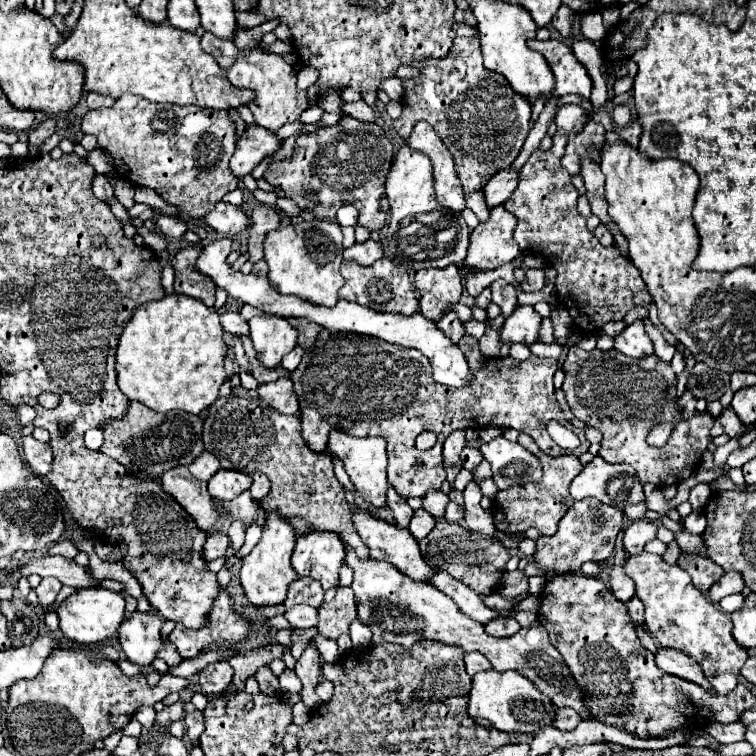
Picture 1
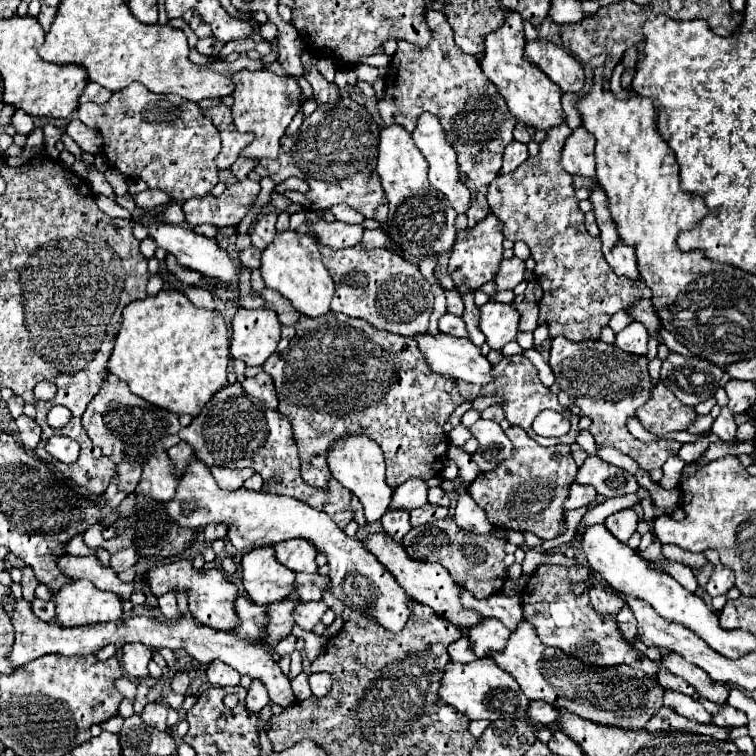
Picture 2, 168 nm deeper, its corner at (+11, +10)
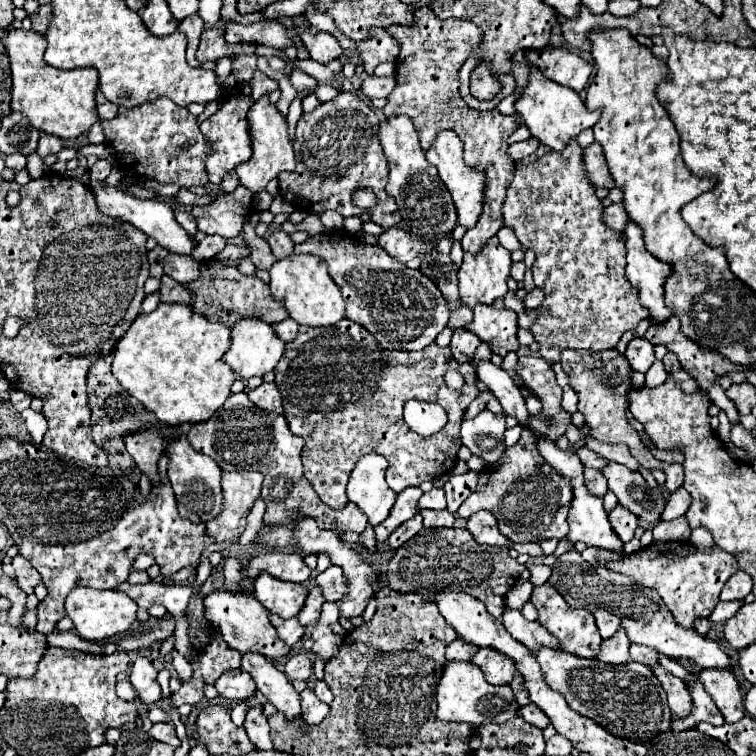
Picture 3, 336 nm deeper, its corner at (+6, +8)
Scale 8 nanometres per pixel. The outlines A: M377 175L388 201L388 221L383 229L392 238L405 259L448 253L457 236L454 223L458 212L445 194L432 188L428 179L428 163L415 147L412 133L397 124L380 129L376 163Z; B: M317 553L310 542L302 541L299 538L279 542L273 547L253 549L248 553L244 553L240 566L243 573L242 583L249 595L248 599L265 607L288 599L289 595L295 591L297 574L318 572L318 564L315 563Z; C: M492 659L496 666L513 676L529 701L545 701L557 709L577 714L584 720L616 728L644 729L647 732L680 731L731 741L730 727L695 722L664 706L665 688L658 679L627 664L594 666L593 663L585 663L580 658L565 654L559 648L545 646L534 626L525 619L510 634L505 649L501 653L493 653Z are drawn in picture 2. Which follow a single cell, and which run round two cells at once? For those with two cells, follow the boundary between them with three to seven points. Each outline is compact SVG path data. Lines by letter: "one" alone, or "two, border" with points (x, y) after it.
A: one
B: two, border (273, 547), (273, 556), (295, 575)
C: two, border (663, 706), (644, 725), (644, 729)

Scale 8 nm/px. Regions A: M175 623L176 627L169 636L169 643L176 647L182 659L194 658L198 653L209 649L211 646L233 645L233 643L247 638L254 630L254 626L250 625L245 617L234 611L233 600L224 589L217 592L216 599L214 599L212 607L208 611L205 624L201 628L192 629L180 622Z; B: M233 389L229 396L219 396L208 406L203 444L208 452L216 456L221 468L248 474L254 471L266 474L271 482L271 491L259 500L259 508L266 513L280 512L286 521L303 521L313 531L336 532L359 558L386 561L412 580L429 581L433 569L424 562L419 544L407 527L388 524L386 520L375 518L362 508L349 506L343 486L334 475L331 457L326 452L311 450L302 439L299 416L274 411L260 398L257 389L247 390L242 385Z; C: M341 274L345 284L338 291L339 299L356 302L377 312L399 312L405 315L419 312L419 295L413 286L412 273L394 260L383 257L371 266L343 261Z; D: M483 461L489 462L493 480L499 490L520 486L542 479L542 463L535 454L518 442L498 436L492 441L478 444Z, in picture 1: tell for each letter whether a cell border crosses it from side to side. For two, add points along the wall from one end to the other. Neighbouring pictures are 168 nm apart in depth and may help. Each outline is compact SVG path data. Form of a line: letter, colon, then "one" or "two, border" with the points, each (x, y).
A: one
B: two, border (350, 507), (352, 524), (359, 538), (367, 547), (370, 557)
C: one
D: one

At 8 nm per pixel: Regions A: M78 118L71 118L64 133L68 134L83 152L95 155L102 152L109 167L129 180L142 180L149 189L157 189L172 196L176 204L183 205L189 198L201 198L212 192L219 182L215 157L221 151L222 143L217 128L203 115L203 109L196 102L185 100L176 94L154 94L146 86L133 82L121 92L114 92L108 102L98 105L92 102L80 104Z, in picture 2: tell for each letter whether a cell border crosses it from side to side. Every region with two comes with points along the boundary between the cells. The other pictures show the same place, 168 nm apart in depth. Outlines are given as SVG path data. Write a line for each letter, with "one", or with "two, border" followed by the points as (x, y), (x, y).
A: two, border (77, 118), (94, 128), (101, 135), (102, 151)

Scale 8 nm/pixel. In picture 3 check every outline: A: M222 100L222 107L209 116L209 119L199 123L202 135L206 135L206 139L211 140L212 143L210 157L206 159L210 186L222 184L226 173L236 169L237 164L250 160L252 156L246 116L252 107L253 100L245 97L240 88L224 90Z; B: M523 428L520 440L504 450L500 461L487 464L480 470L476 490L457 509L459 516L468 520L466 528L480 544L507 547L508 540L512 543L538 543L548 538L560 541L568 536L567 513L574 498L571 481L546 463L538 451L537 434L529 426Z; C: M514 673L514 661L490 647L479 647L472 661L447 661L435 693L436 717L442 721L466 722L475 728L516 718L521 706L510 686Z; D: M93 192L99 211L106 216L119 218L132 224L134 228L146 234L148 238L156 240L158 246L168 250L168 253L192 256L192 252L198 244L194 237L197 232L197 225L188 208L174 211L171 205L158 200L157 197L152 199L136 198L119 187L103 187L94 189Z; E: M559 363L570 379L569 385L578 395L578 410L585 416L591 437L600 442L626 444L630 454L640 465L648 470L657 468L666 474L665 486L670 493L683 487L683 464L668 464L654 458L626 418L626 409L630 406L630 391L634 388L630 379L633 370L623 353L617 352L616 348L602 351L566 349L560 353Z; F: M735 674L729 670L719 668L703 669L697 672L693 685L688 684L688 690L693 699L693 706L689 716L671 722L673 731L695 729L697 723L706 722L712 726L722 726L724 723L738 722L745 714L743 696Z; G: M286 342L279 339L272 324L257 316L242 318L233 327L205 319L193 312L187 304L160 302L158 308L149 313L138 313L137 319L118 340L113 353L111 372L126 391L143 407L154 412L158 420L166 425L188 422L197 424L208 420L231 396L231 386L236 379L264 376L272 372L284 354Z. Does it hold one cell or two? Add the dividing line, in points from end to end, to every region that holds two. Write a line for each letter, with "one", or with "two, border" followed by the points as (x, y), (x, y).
A: one
B: two, border (467, 519), (475, 511), (488, 510), (497, 522), (499, 531), (508, 539)
C: two, border (471, 661), (481, 670), (482, 675), (490, 683), (509, 683)
D: two, border (175, 211), (175, 221), (193, 236)
E: one
F: two, border (696, 680), (701, 683), (726, 722)
G: two, border (231, 327), (230, 345), (221, 356), (221, 359), (238, 377)

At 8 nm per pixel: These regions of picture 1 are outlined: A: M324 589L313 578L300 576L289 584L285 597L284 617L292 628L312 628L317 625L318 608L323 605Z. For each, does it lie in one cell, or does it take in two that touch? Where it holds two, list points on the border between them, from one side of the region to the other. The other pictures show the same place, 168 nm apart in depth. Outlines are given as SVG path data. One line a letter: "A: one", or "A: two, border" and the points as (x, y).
A: two, border (287, 609), (300, 603), (312, 605), (317, 609)

